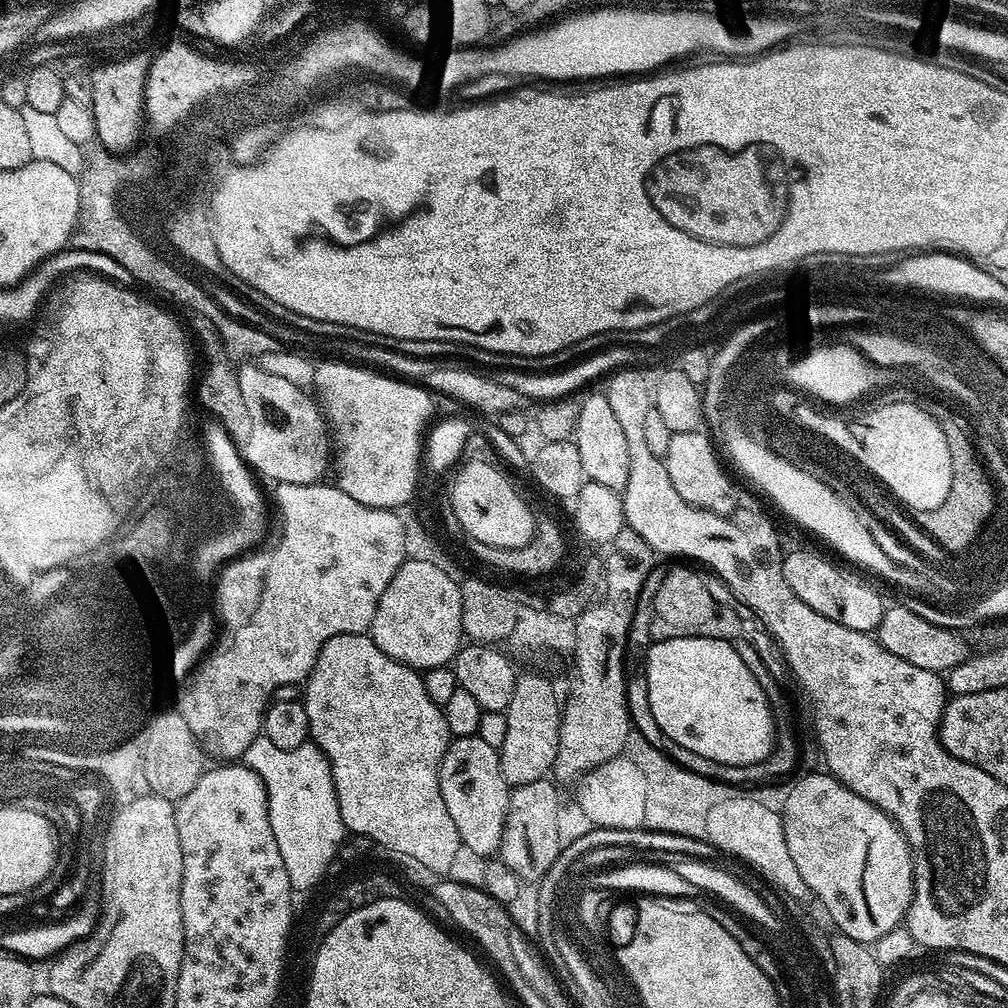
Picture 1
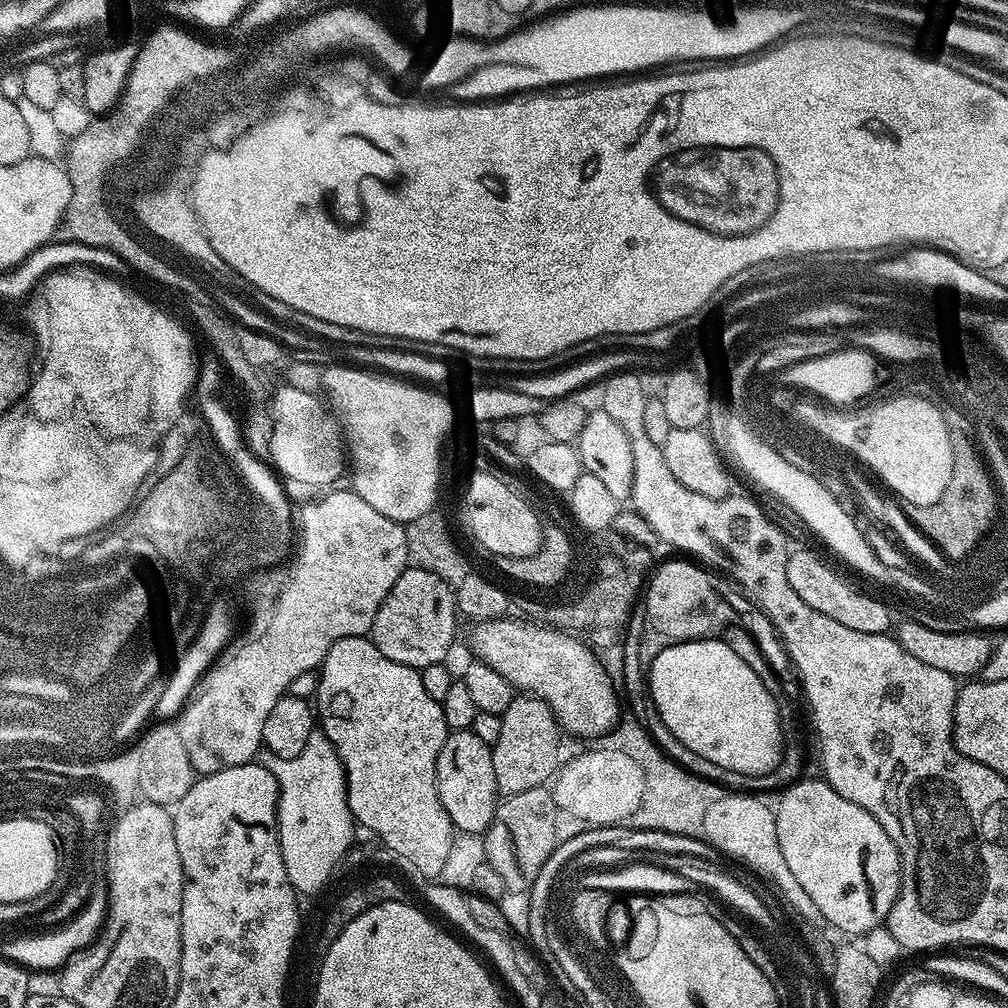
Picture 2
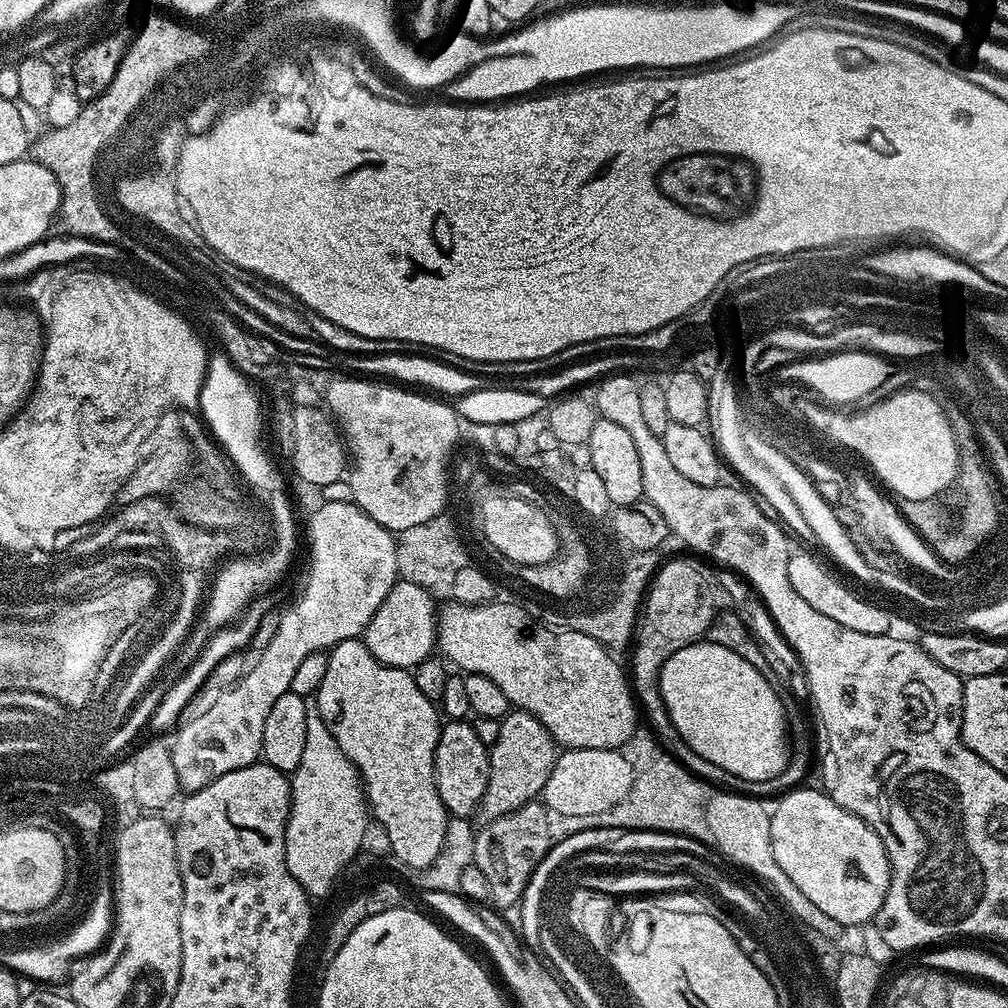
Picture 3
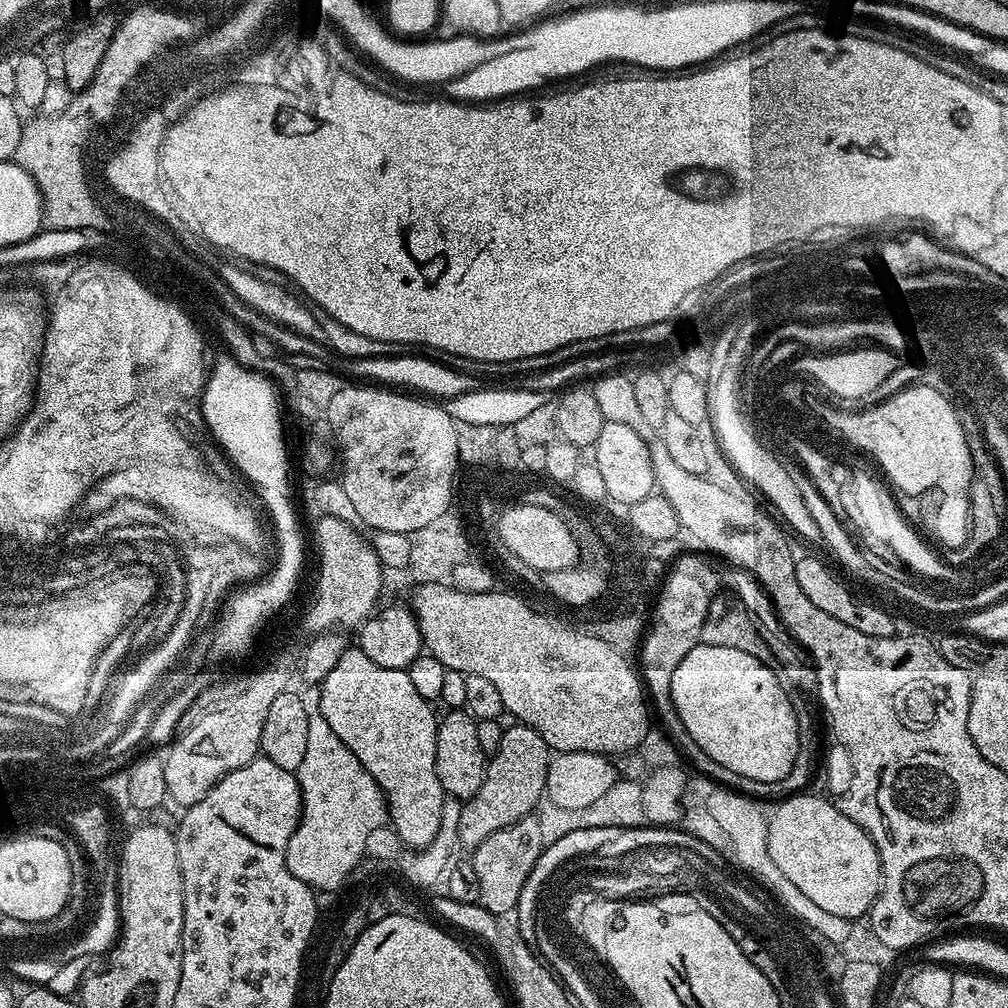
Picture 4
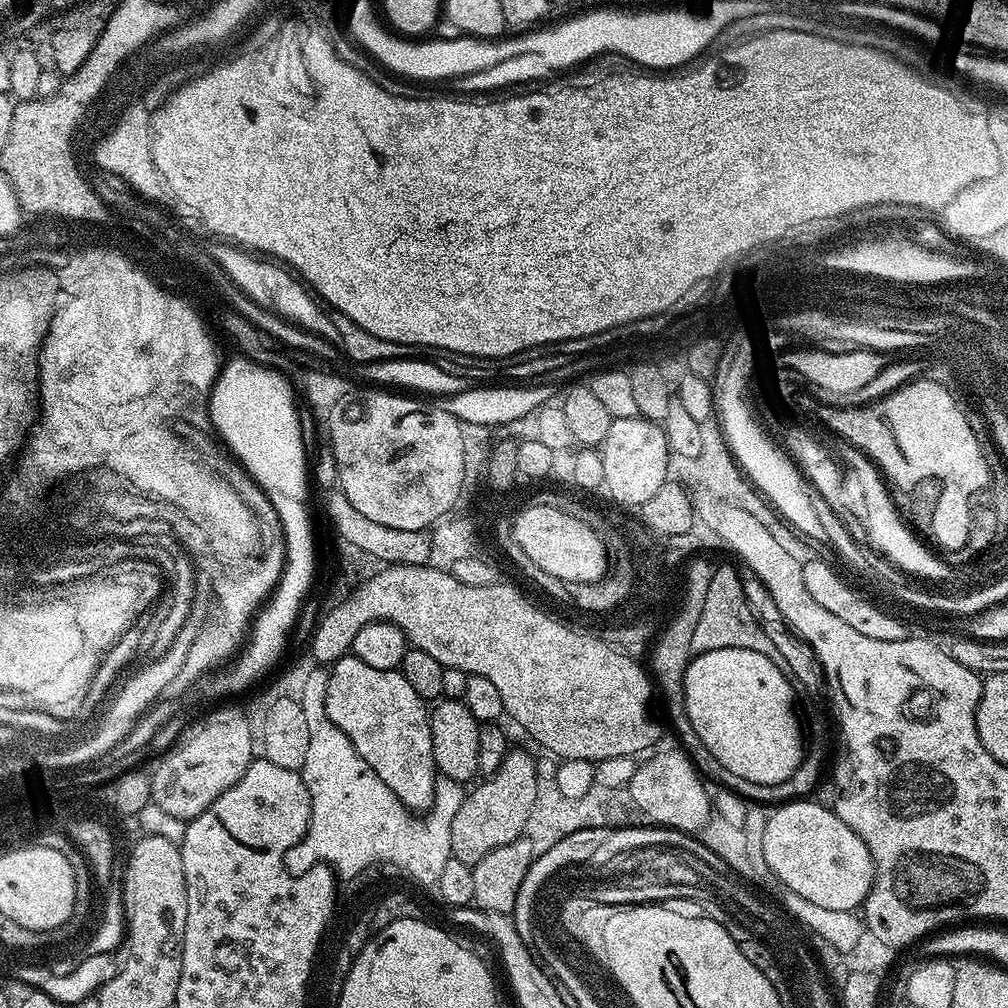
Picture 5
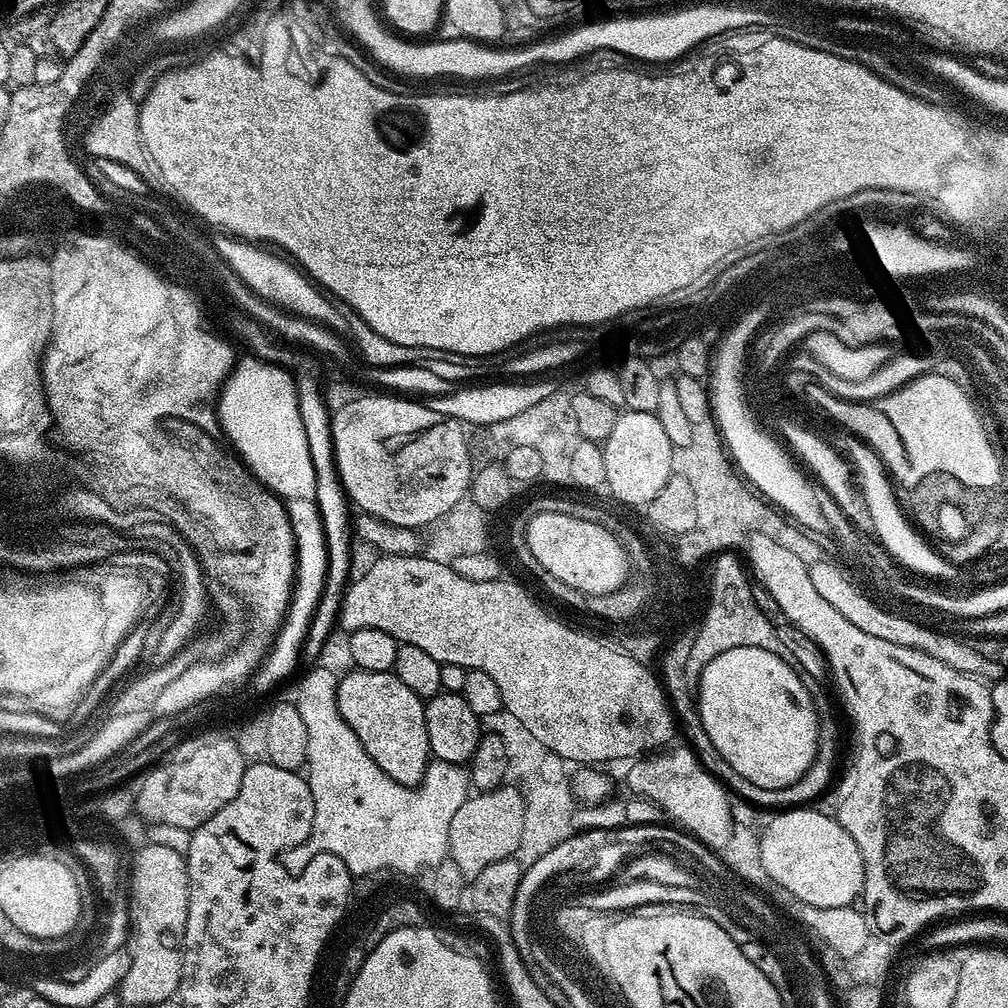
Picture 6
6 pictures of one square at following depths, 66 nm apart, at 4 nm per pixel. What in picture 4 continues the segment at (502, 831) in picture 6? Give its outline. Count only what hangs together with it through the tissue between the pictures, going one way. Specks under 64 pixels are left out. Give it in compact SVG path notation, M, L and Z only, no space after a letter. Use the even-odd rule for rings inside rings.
M519 722L511 726L505 727L498 751L491 753L486 778L482 786L478 786L478 794L461 803L458 841L463 847L465 844L468 850L475 850L482 842L486 842L486 838L498 834L498 830L533 815L541 803L540 798L542 800L545 795L549 746L538 730Z

